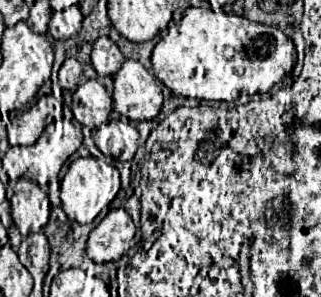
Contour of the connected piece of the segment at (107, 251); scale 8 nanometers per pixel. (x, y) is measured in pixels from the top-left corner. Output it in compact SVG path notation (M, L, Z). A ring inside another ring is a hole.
M123 208L109 210L99 226L89 234L87 256L93 262L119 260L129 248L135 236L135 224Z

